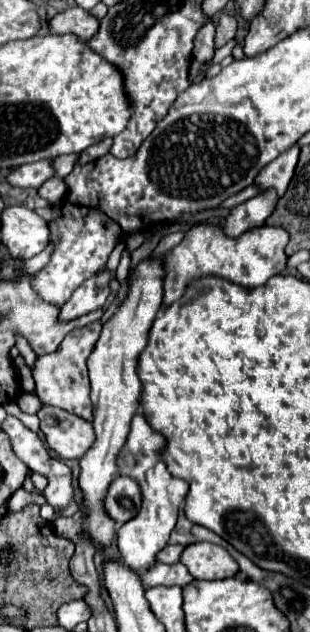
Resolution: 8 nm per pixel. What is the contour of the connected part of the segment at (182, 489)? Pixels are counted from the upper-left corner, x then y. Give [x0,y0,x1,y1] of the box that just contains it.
[116,413,188,573]

